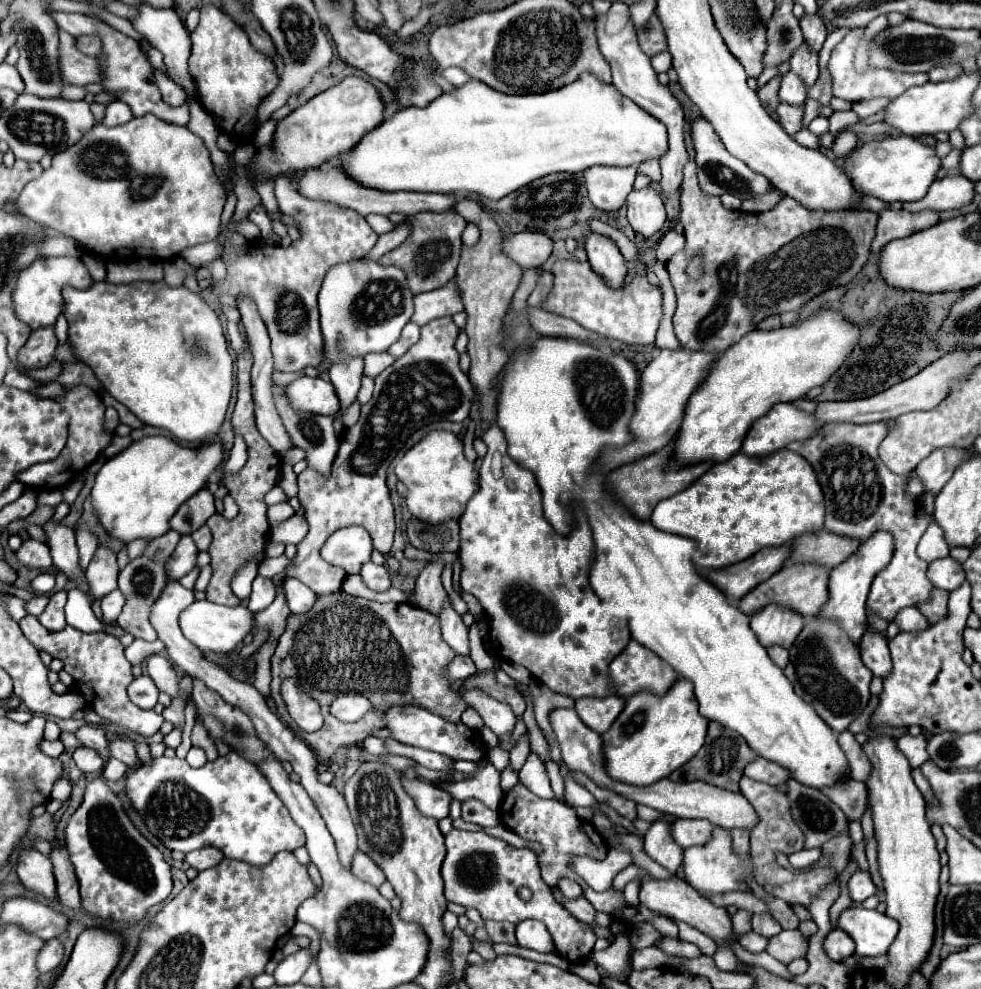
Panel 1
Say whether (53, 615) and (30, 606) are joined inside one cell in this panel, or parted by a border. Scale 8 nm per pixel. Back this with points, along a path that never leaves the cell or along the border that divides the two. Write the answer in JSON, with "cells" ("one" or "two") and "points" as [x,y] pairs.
{"cells":"two","points":[[38,618],[39,615],[41,615],[41,613],[43,613],[43,611],[45,610],[45,607],[48,605],[49,595]]}

